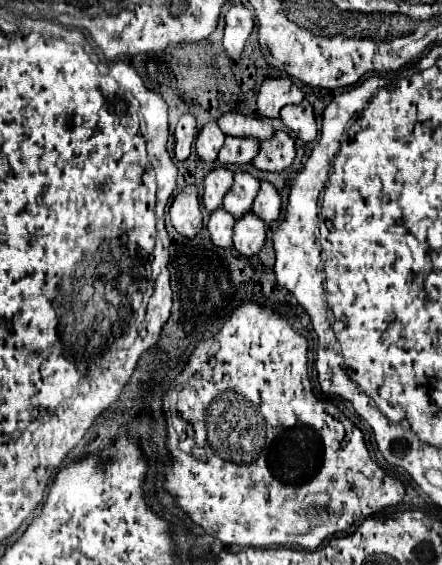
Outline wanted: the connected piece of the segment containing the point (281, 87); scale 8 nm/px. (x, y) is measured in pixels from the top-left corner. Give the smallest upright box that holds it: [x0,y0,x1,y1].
[257,78,303,120]

